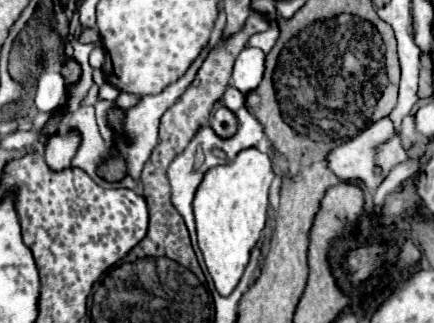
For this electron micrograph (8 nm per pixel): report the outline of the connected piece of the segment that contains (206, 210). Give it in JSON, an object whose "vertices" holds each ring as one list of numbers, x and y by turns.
{"vertices":[[250,147,242,149,234,161,208,169,196,189,192,209,196,217,198,247,204,255,206,269,214,279,214,287,222,297,228,297,242,279,250,251,266,227,268,195,274,177,274,159,268,153]]}

